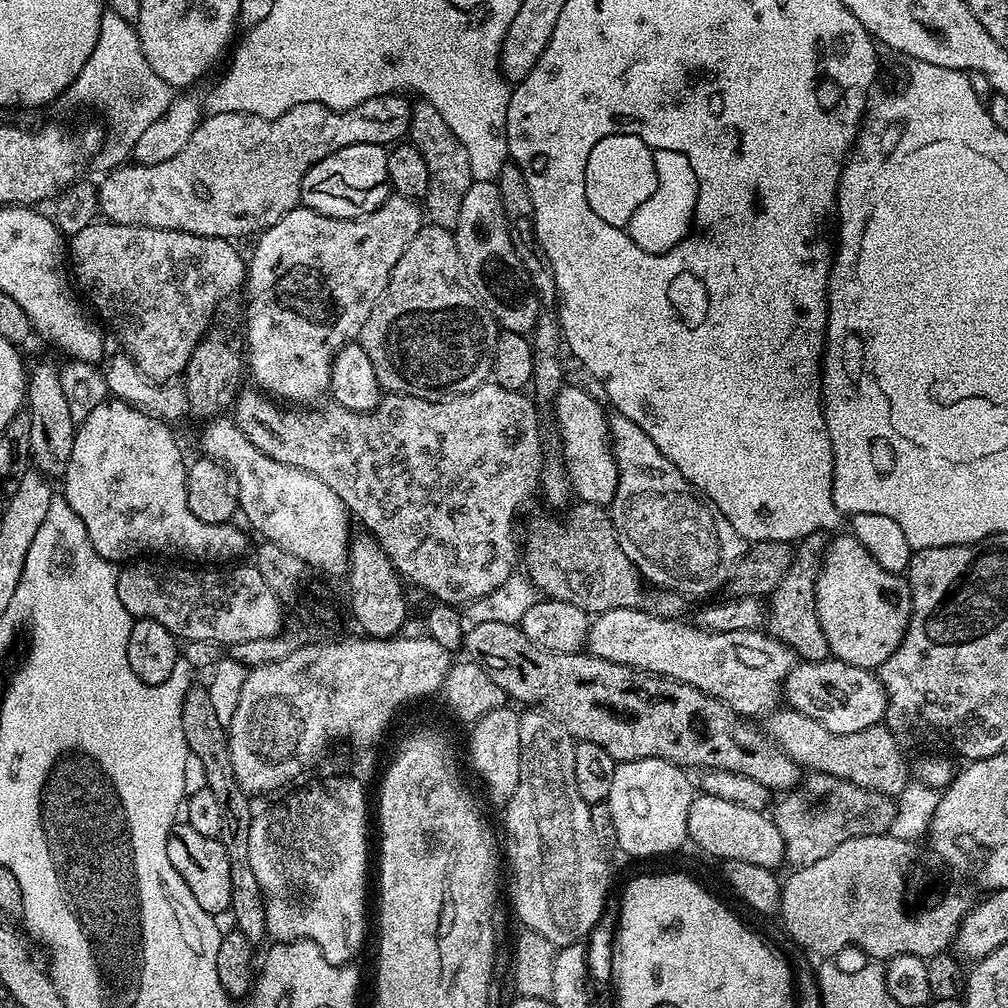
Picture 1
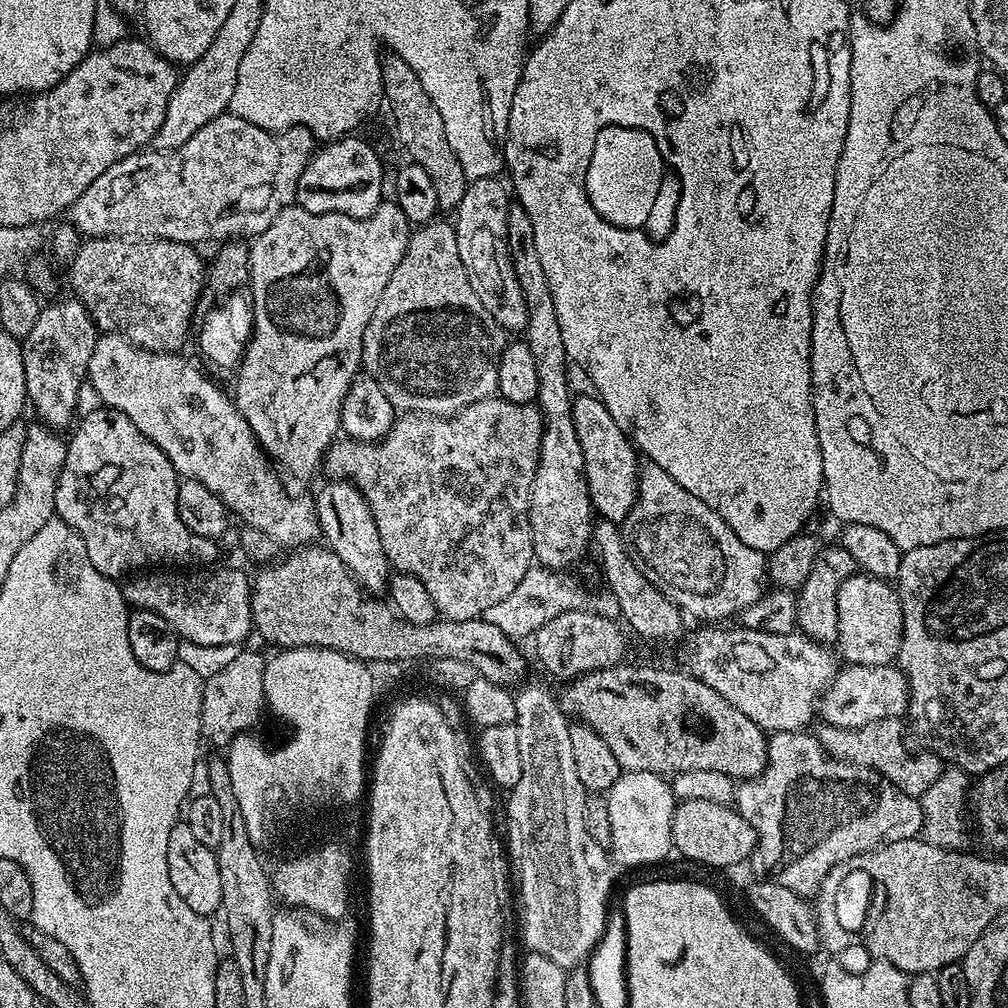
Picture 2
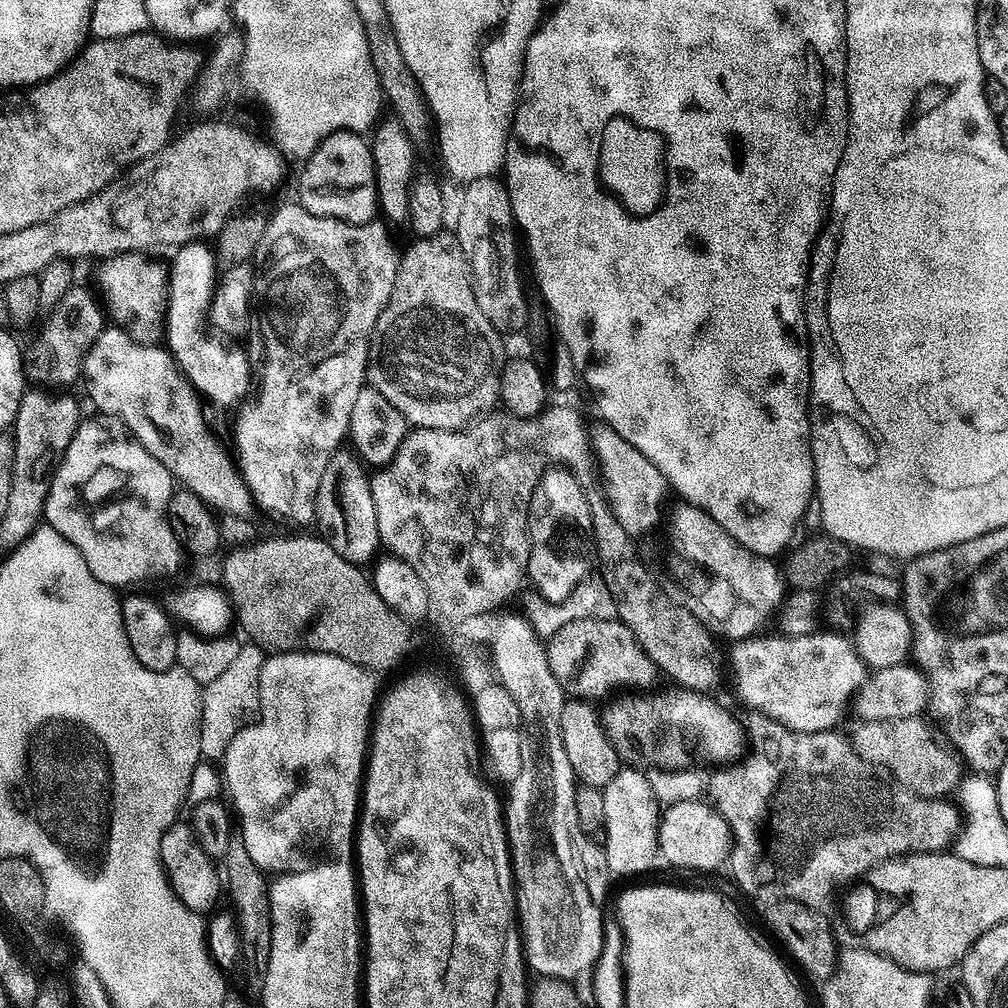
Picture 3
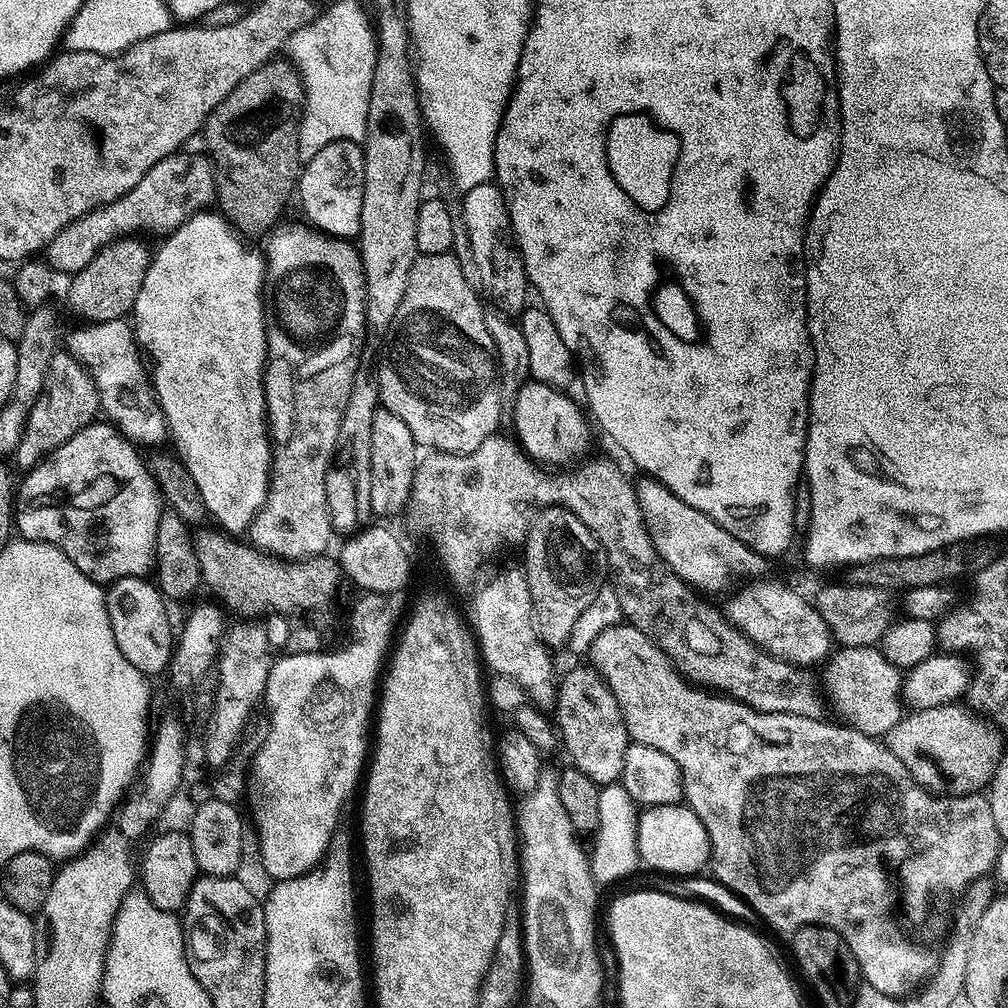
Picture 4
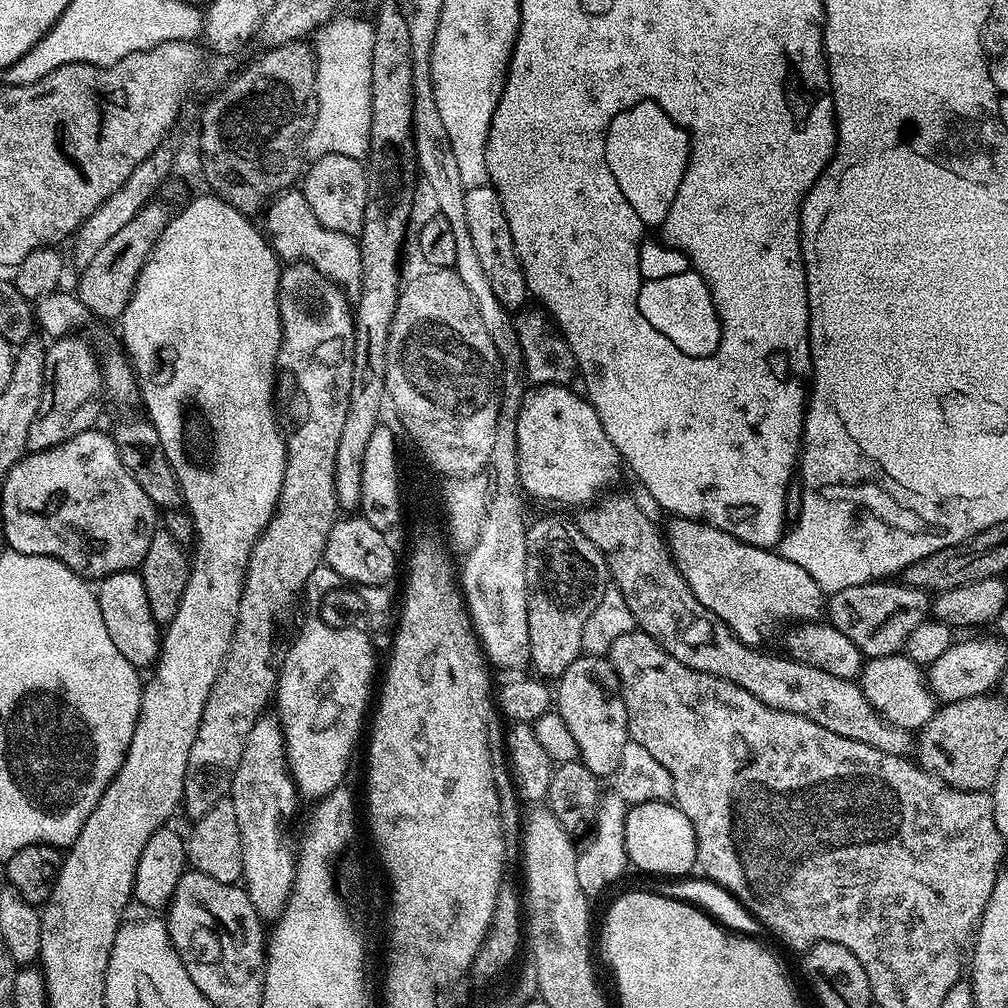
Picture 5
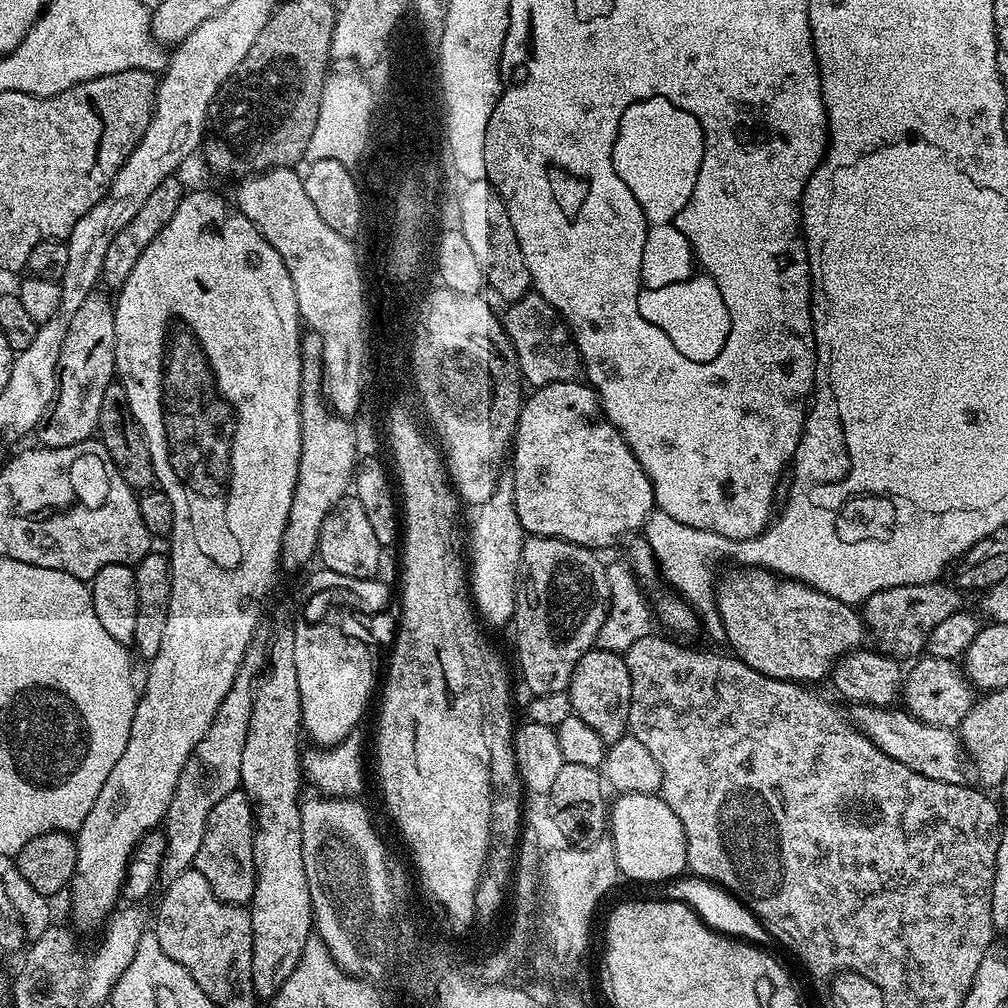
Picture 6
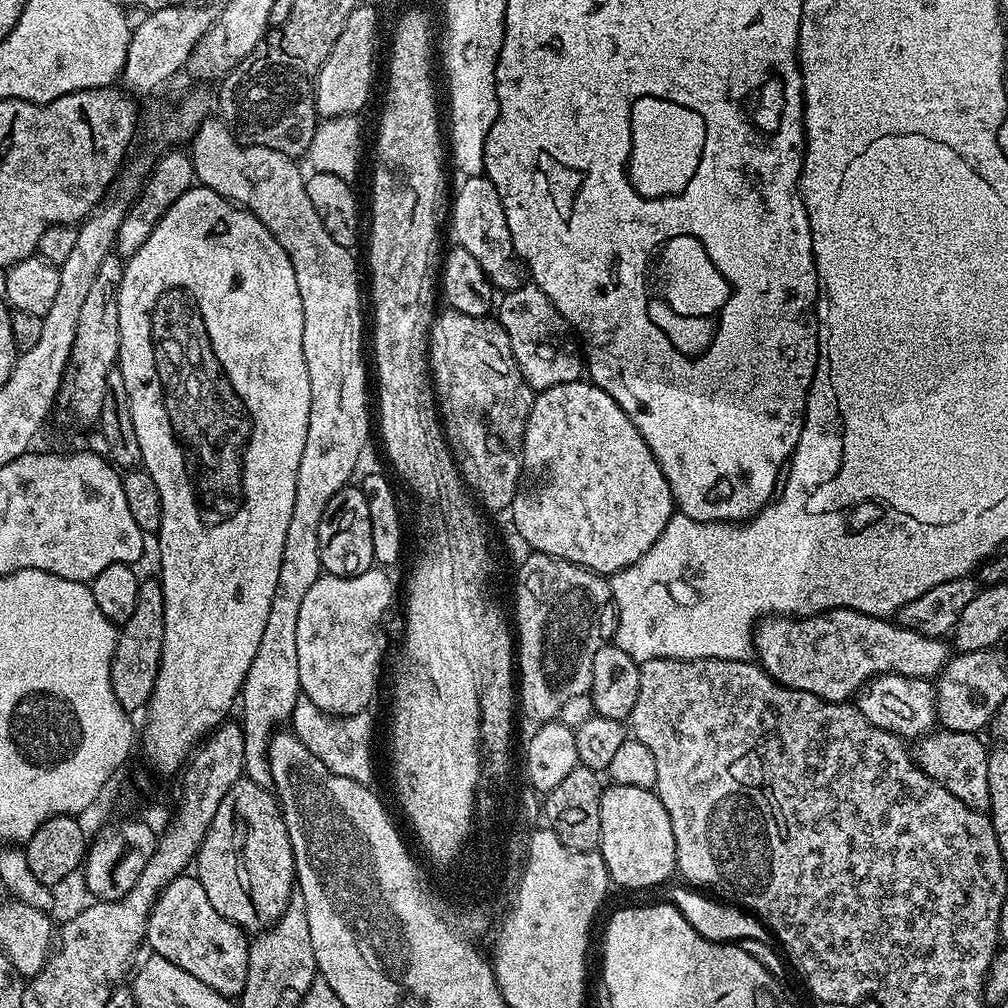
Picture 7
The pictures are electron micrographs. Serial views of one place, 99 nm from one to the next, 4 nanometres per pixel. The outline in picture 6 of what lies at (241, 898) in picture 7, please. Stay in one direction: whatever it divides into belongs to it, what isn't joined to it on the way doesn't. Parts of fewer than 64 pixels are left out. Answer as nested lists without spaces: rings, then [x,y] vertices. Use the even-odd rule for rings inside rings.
[[[242,790],[231,792],[210,810],[210,818],[206,822],[206,834],[202,834],[202,846],[198,846],[195,871],[210,882],[210,890],[219,900],[225,900],[228,904],[247,905],[252,899],[255,888],[255,868],[252,860],[252,838],[254,835],[254,810],[251,801]]]

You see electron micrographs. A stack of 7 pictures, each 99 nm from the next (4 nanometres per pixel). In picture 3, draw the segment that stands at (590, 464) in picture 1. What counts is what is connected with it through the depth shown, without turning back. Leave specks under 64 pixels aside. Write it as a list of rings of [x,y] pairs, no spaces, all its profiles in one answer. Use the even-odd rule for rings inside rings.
[[[607,426],[599,427],[593,427],[590,435],[602,482],[604,480],[608,486],[606,499],[611,504],[618,522],[622,522],[626,534],[633,538],[641,538],[640,536],[654,531],[660,524],[660,515],[664,512],[664,499],[670,496],[668,480],[662,474],[662,470],[658,470],[658,466],[654,466],[654,462],[650,462],[650,458],[646,458],[642,450],[630,446],[630,442],[622,438],[622,434]]]

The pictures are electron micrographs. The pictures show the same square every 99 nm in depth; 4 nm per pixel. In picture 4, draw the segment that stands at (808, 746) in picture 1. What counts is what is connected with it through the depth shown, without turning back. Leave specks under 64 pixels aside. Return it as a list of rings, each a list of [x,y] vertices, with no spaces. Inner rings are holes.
[[[963,703],[943,704],[930,710],[909,711],[887,732],[886,747],[906,770],[933,794],[971,796],[991,785],[1000,764],[1001,735]]]

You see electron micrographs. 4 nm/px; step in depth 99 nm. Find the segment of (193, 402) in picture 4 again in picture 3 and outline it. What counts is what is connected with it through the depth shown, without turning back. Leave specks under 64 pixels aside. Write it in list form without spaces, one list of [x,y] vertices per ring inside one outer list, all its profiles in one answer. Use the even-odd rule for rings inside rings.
[[[189,242],[175,249],[166,283],[166,347],[184,379],[205,401],[236,406],[247,397],[254,372],[248,369],[248,356],[238,345],[223,344],[221,337],[210,331],[209,308],[217,288],[218,261],[213,249],[204,244]]]

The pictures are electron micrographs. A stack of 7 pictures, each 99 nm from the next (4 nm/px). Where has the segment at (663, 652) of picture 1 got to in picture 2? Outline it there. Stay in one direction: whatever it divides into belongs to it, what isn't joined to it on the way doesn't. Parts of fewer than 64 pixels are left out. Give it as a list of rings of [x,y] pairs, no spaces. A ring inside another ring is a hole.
[[[700,626],[700,629],[696,632],[696,637],[692,640],[692,645],[688,648],[687,671],[691,675],[698,677],[702,682],[706,682],[706,686],[710,686],[710,690],[718,690],[718,694],[722,694],[722,698],[726,698],[726,702],[730,702],[730,706],[742,710],[742,714],[746,714],[746,718],[750,718],[750,722],[754,722],[759,728],[763,728],[765,733],[794,732],[807,729],[809,727],[807,724],[810,723],[809,725],[811,725],[817,715],[820,695],[824,693],[824,689],[828,687],[828,683],[835,678],[838,671],[838,663],[836,664],[836,660],[838,661],[837,653],[831,647],[812,641],[799,631],[794,631],[790,634],[766,634],[765,632],[739,626],[728,627],[732,626]]]

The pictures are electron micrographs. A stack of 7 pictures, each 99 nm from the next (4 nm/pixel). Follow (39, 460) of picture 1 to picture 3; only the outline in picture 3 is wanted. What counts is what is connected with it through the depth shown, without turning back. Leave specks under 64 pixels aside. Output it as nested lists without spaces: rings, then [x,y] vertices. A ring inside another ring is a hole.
[[[73,286],[66,290],[62,300],[54,306],[47,317],[44,333],[41,334],[32,357],[30,355],[27,357],[26,376],[29,381],[46,386],[62,386],[81,379],[84,355],[106,327],[106,312],[101,301],[97,300],[92,297],[92,292],[88,288]]]

